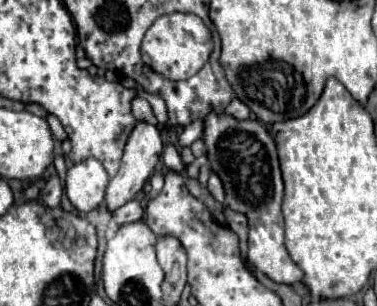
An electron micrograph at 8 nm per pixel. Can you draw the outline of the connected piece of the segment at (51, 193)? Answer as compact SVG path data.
M52 175L48 181L46 181L46 187L42 191L42 203L46 207L58 207L60 205L60 197L62 197L62 185L60 185L60 179L58 175Z

